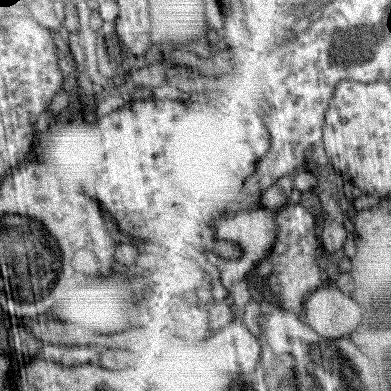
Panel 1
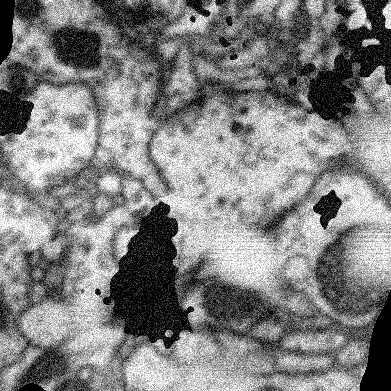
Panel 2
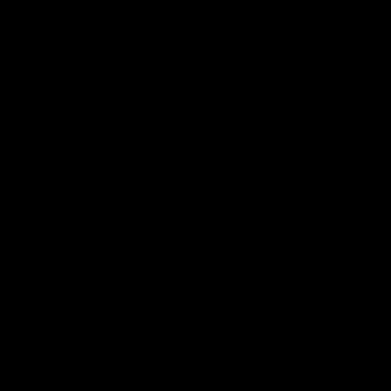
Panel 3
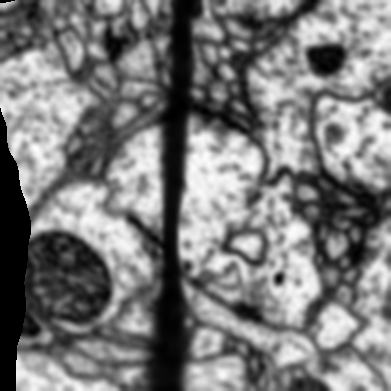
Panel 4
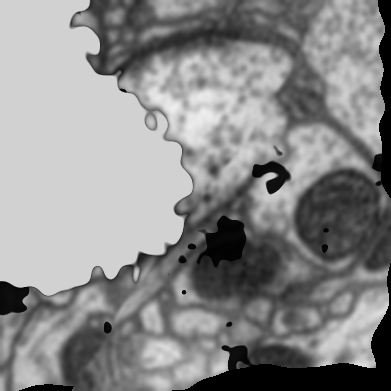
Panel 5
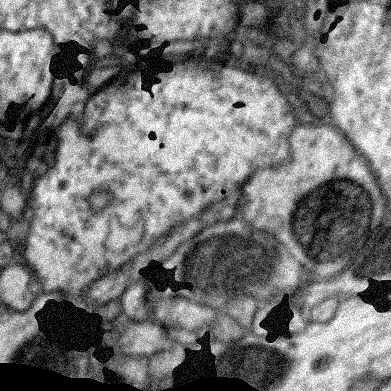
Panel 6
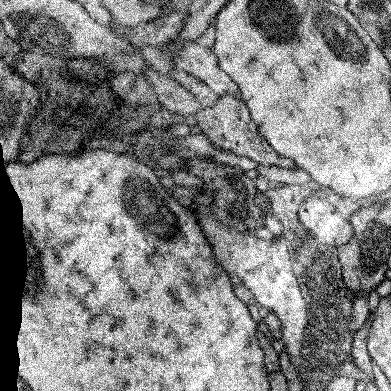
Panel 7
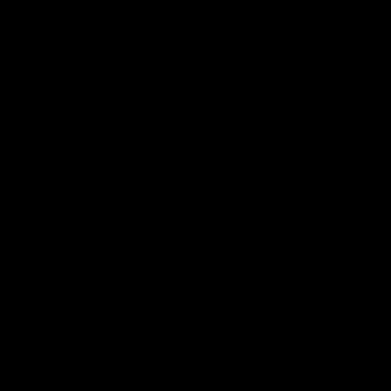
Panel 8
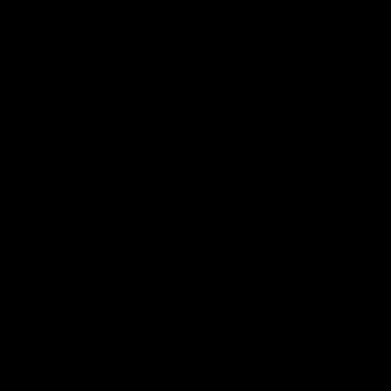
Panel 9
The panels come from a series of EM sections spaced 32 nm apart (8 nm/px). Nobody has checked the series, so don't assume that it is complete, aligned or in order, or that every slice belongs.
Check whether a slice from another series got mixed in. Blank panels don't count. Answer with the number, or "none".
7

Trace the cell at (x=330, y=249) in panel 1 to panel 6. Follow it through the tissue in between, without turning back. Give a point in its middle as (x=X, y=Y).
(x=11, y=200)

